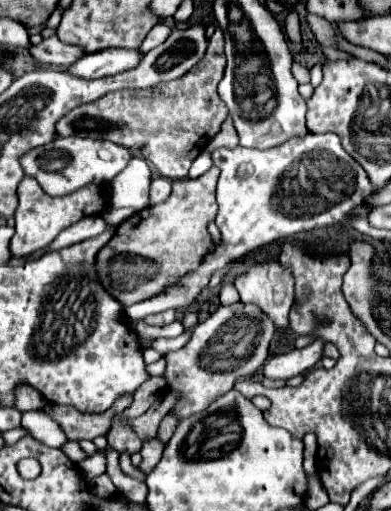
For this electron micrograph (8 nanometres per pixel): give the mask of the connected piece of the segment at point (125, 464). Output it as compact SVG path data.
M122 453L120 456L120 467L121 470L128 476L138 479L140 481L145 481L146 476L141 473L131 462L130 455Z

